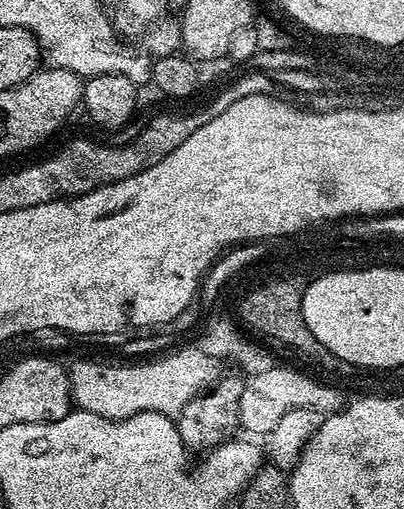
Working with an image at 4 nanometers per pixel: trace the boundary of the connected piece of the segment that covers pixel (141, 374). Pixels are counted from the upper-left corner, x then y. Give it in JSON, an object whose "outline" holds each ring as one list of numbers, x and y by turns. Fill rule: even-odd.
{"outline":[[186,351,185,354,169,359,169,362,132,370,93,367,92,364,86,364,77,366,74,382,81,403,92,407,91,413,96,415,108,419,126,419,144,411,157,411,161,415,173,417,184,409,189,399,205,391,201,385,204,380,214,382,217,371,210,366,213,361,205,359,195,351]]}

